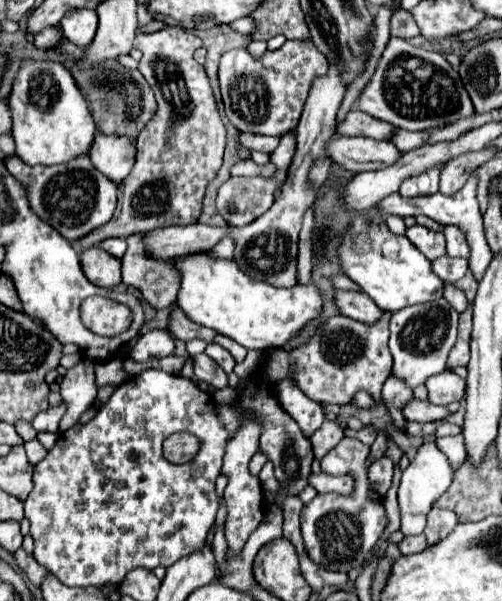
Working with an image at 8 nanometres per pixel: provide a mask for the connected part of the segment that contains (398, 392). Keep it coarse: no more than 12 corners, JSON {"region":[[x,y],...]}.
{"region":[[390,375],[382,399],[394,427],[406,433],[404,413],[414,399],[400,379]]}

